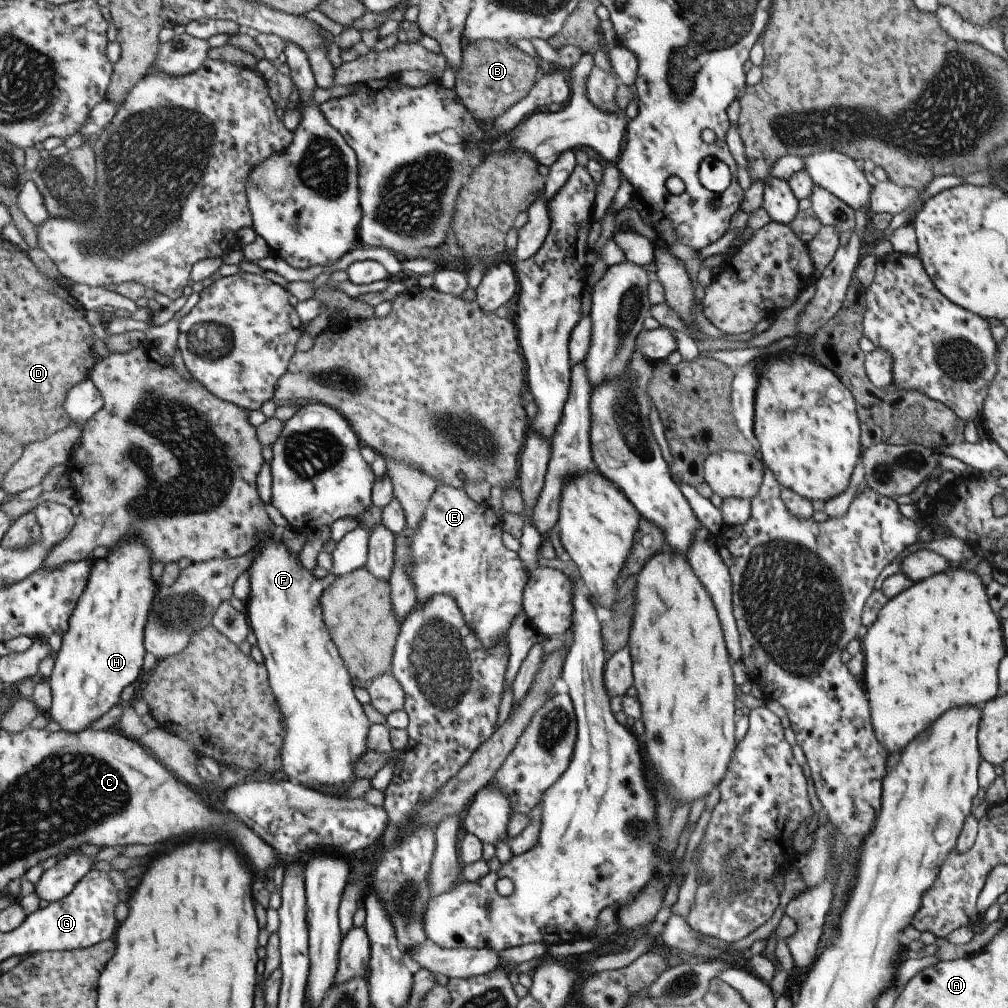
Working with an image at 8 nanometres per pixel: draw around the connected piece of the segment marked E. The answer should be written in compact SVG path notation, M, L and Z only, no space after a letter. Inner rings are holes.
M437 484L435 490L431 493L430 499L425 505L425 510L423 510L423 516L421 516L421 520L419 520L417 530L414 530L412 533L408 532L409 538L407 538L407 542L409 542L409 562L411 562L409 578L411 578L413 588L415 588L416 602L419 602L419 604L425 604L425 602L427 602L433 594L445 594L445 596L449 596L449 598L457 604L457 608L461 610L461 616L463 616L463 622L465 622L467 628L469 628L469 630L477 636L479 644L481 644L487 652L489 652L489 650L491 650L497 642L501 642L503 638L506 638L507 630L509 630L509 626L511 626L513 618L515 618L517 614L521 614L522 588L528 575L528 572L525 568L523 568L523 564L521 564L521 560L519 560L517 553L515 551L508 550L503 545L503 542L501 542L501 533L500 519L493 514L493 510L489 508L486 501L477 504L477 502L473 502L473 500L467 496L462 488L451 488L451 486Z

